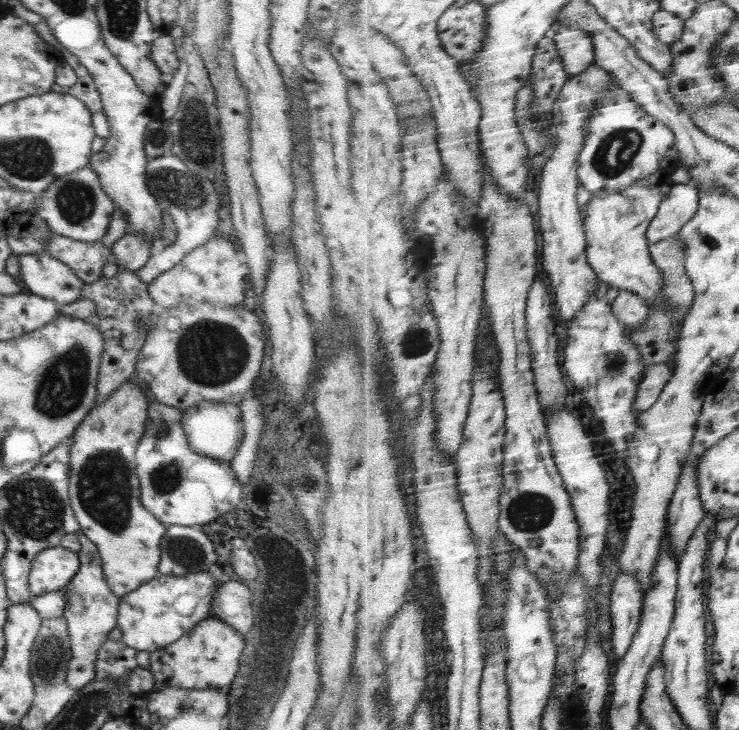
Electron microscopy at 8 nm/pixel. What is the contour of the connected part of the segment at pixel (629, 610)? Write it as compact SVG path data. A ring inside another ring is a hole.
M621 572L613 592L613 644L619 662L628 654L643 617L644 586L635 574Z

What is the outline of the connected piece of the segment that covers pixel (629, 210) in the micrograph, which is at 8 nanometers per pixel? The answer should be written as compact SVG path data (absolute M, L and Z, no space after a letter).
M664 168L615 195L594 197L583 209L587 229L588 263L598 273L599 279L618 289L640 293L656 305L673 306L663 296L663 269L652 257L648 231L651 222L660 212L661 204L677 185L675 168Z

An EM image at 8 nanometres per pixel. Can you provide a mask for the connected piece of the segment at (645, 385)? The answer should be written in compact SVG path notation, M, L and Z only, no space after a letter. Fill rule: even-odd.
M668 363L653 364L641 382L633 410L650 410L658 402L673 375L673 368Z

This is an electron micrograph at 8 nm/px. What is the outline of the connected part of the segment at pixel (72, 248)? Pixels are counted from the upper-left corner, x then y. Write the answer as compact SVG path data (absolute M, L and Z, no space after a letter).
M52 233L45 252L70 267L85 283L91 283L103 276L102 268L111 250L102 241L80 242Z

